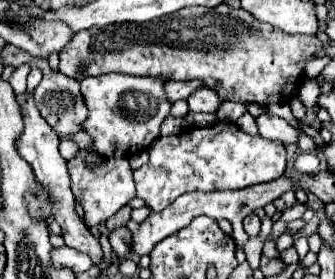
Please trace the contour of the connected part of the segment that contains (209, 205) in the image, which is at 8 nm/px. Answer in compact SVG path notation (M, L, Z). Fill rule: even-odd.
M281 176L279 180L273 180L271 184L255 184L255 188L241 188L241 190L225 190L225 192L191 192L191 194L183 194L179 196L173 204L169 204L165 210L161 212L153 212L145 222L139 224L139 228L133 232L133 238L131 238L131 252L137 254L137 256L143 256L143 254L149 254L153 250L153 246L157 242L161 242L163 238L175 234L177 230L185 228L195 216L209 216L213 220L229 220L233 224L233 240L237 242L237 246L243 246L249 236L243 232L243 226L241 226L241 220L245 216L249 216L255 208L263 208L265 204L273 202L275 198L279 198L283 192L287 190L293 190L291 188L291 180L287 180L287 176Z

